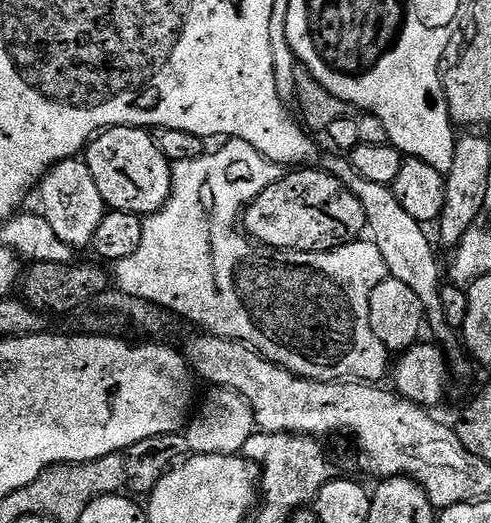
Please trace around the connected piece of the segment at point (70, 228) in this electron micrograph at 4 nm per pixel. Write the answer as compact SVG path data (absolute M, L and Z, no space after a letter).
M80 157L65 158L62 162L56 162L52 170L41 179L40 213L44 214L47 224L63 244L74 248L92 247L95 231L99 224L103 224L103 216L107 207L103 196L99 196L99 187L95 184L95 176L91 176L91 168Z

